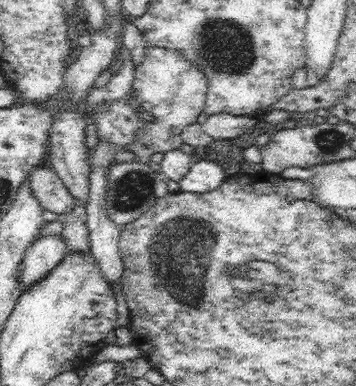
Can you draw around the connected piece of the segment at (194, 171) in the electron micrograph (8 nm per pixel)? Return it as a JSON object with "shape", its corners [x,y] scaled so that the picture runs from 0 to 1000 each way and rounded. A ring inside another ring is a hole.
{"shape":[[[565,412],[542,420],[531,446],[500,474],[508,495],[565,503],[604,492],[632,464],[632,446],[615,425]]]}

